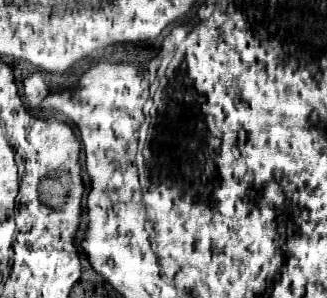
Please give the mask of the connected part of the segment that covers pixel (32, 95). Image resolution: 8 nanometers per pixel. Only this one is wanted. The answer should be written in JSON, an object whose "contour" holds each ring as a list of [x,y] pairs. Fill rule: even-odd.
{"contour":[[[33,74],[29,78],[23,80],[23,96],[25,96],[25,102],[31,106],[31,108],[39,108],[41,100],[49,94],[47,90],[47,82],[41,74]]]}

